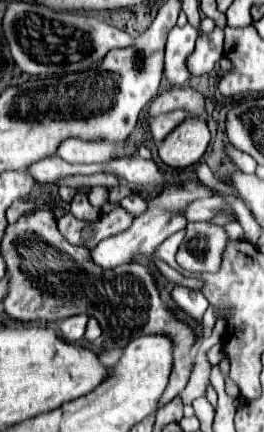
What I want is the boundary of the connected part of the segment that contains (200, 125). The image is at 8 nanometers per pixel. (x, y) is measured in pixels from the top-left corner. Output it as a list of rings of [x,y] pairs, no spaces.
[[[190,118],[178,126],[168,138],[158,144],[160,160],[170,168],[188,168],[196,164],[210,144],[208,126],[196,118]]]

